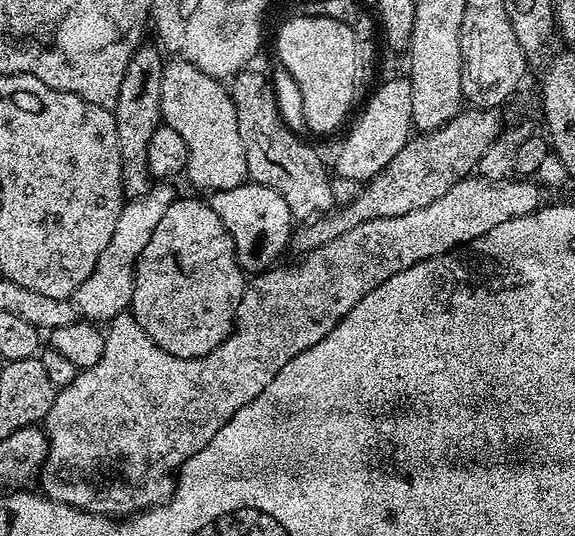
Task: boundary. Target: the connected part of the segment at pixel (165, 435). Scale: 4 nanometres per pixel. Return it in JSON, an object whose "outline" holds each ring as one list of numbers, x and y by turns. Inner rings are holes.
{"outline":[[470,175,459,183,455,183,455,187,451,187,451,191,447,191,447,195,439,195,439,199,435,199,435,203,427,203,427,207,407,211,407,215,380,217,371,219,367,223,359,223,359,227,351,227,351,231,339,235,339,239,331,239,331,243,323,243,304,254,298,265,282,264,280,267,270,267,265,272,256,274,246,284,243,299,239,303,239,311,236,319,233,320,233,329,229,332,228,339,219,347,215,347,215,351,202,357,180,357,163,351,163,347,156,345,147,335,147,331,143,331,143,327,139,327,132,312,126,311,119,314,118,317,108,322,107,328,104,330,103,359,99,359,99,363,95,363,95,367,80,370,70,385,58,389,55,399,51,403,51,411,45,416,43,428,45,437,49,441,49,450,45,465,39,474,40,492,52,501,67,503,88,513,104,513,106,515,132,515,168,501,175,488,175,474,180,470,181,465,199,451,203,451,203,447,207,447,207,443,211,443,211,439,215,439,215,431,219,431,219,427,223,427,223,423,227,423,231,419,231,415,235,415,235,411,239,411,239,407,251,403,251,399,255,399,255,395,259,395,259,391,263,391,263,387,267,387,267,383,271,383,271,379,275,379,275,375,279,375,279,371,283,371,283,367,287,367,287,363,291,363,291,359,295,359,295,355,315,347,315,343,319,343,319,339,327,336,348,315,351,307,355,307,359,303,359,299,363,299,363,295,367,295,375,287,379,287,379,283,391,279,391,275,395,275,415,263,438,257,456,250,466,243,471,243,476,237,481,237,487,231,491,231,491,227,499,227,499,223,507,223,507,219,536,213,543,205,541,196,543,196,541,186,529,179,510,179,494,183,486,181,480,175]]}

